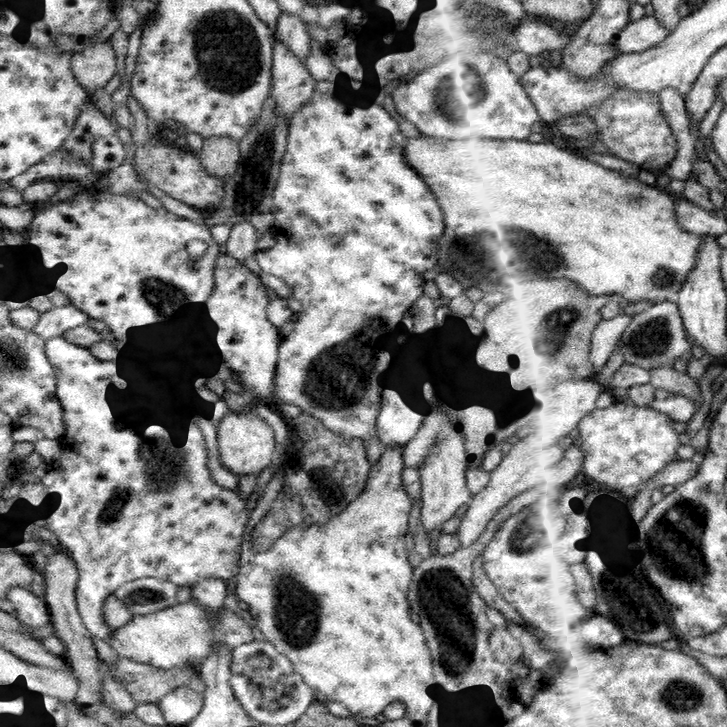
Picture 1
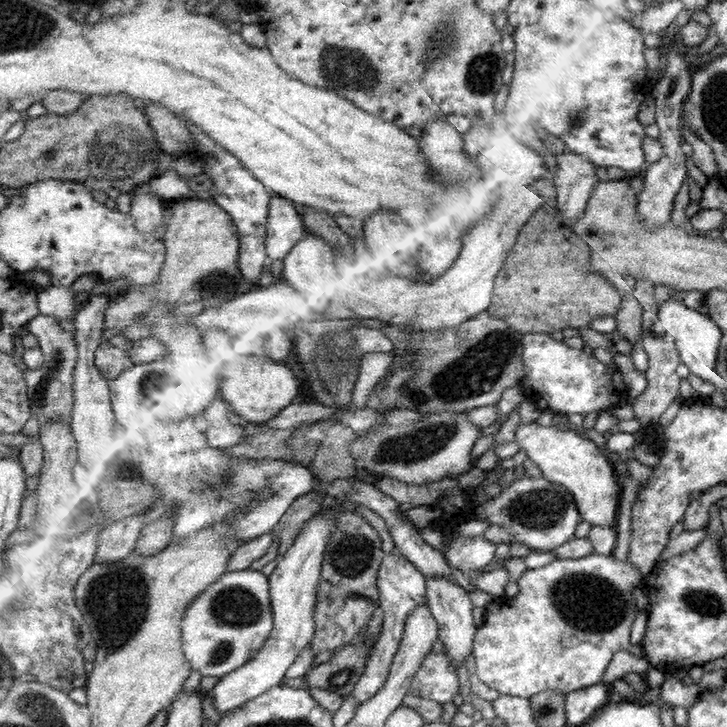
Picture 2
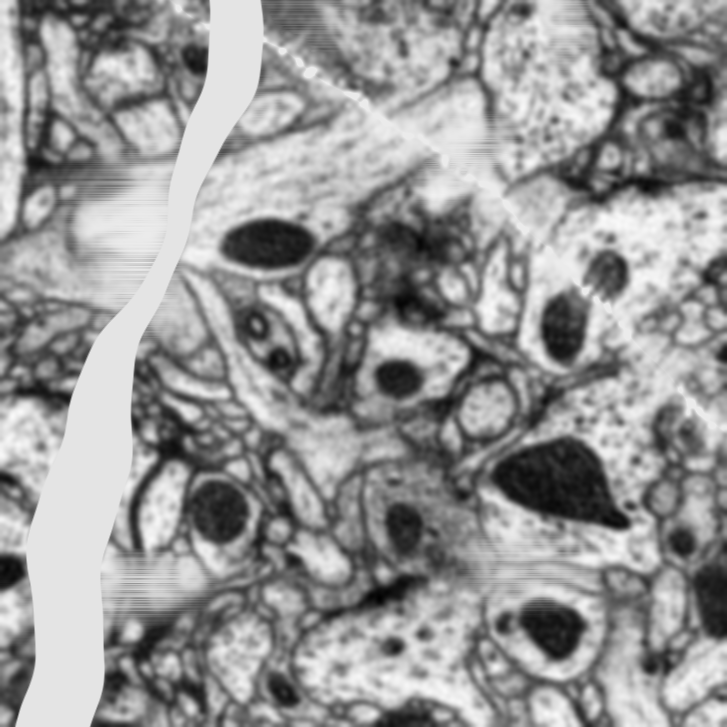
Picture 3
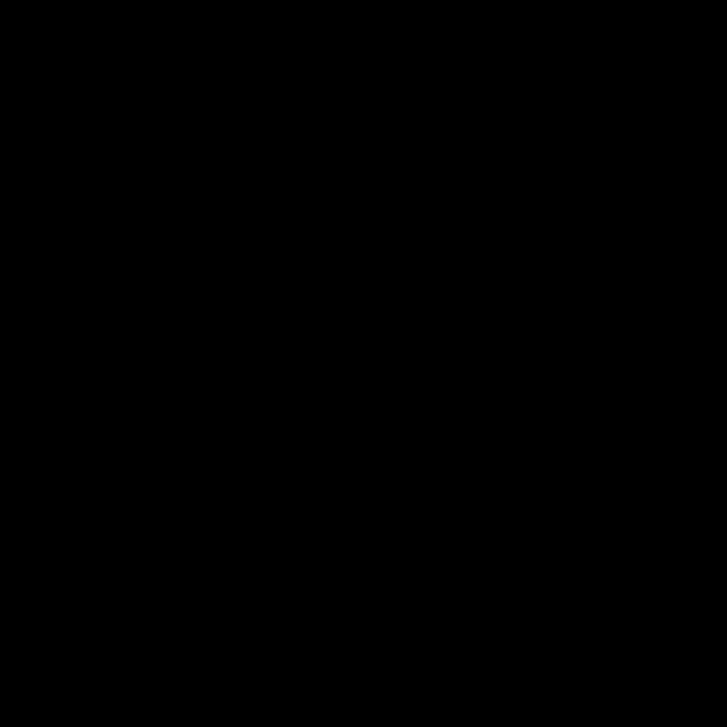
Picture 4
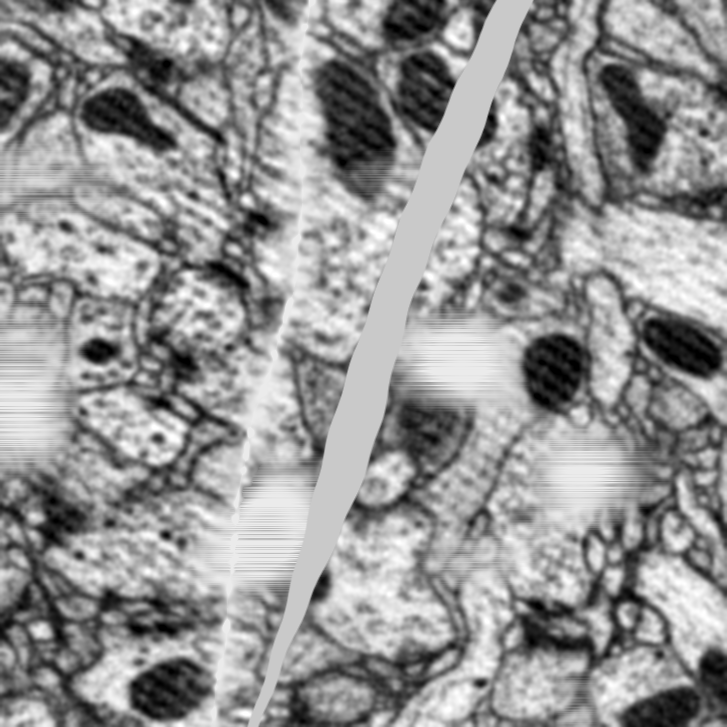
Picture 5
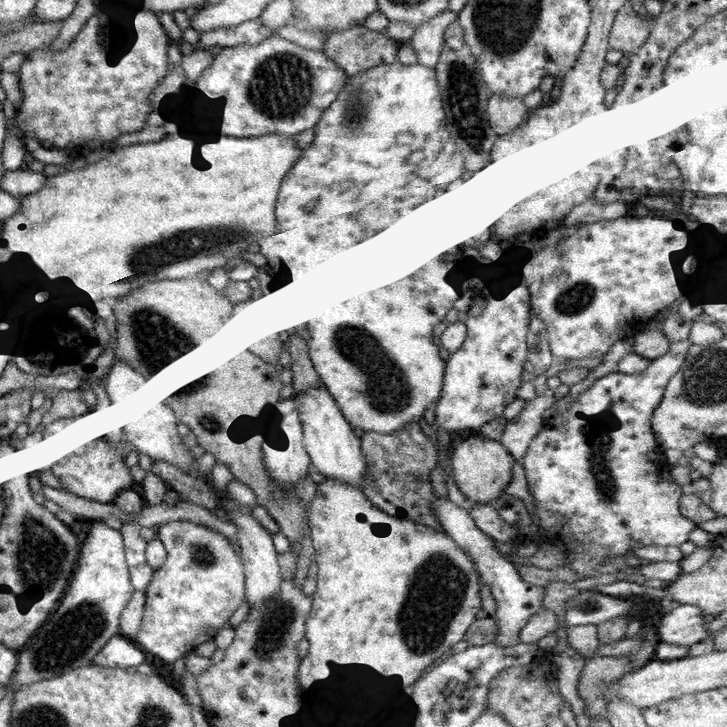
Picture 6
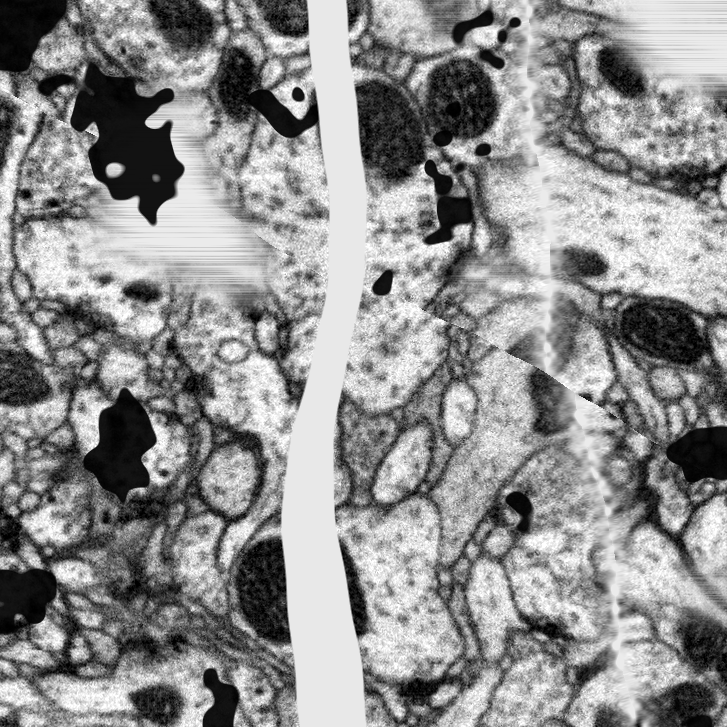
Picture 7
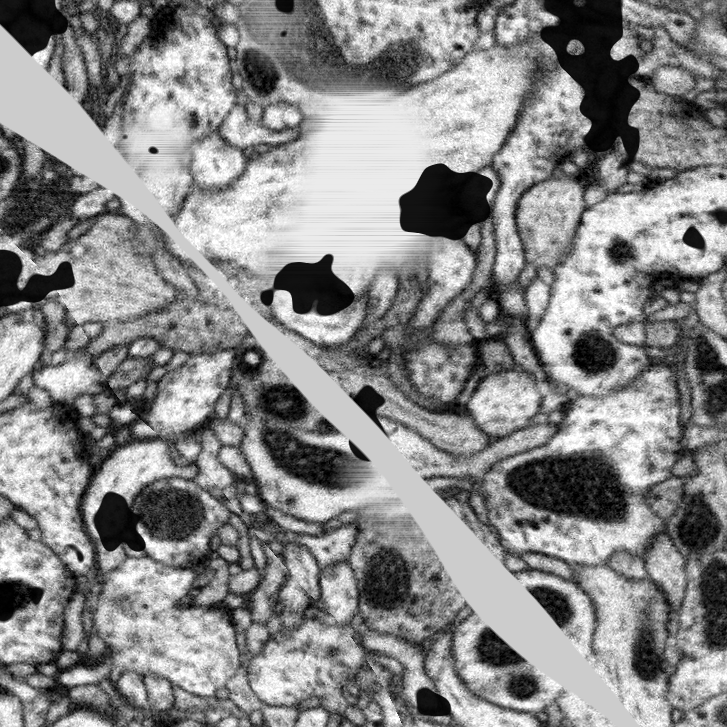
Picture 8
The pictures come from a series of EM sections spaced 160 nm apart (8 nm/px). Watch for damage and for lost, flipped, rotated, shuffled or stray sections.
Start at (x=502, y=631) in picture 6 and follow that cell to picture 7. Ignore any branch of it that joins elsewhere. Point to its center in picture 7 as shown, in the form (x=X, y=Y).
(x=252, y=397)

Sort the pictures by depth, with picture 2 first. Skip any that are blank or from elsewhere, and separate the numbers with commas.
2, 8, 3, 1, 6, 7, 5

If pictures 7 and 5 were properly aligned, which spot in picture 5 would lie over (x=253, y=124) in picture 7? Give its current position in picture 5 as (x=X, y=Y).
(x=258, y=121)

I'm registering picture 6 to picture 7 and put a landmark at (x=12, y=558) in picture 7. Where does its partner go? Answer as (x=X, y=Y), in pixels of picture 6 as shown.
(x=707, y=557)

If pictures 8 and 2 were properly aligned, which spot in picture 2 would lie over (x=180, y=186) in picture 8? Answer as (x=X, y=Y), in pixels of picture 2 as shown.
(x=567, y=166)

